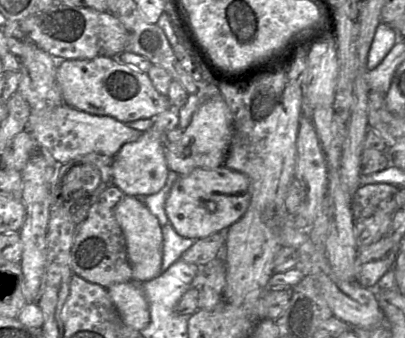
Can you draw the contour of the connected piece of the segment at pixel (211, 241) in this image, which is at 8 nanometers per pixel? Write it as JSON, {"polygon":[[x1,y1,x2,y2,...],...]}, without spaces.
{"polygon":[[218,232,205,238,197,239,181,256,180,260,205,267,219,257,224,261,226,232]]}

